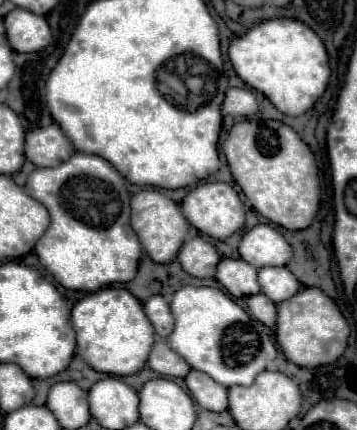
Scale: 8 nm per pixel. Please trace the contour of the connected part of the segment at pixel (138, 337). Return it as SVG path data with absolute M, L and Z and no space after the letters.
M101 288L73 306L71 325L77 334L77 356L93 370L113 376L137 374L153 346L153 326L149 324L141 302L125 288Z

